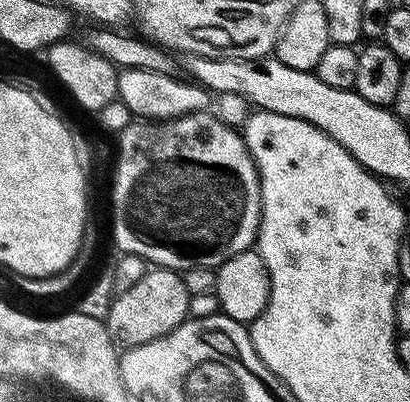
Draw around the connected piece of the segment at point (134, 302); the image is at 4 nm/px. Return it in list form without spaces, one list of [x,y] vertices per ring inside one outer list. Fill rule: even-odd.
[[[153,266],[145,271],[139,282],[135,282],[135,286],[131,286],[131,290],[114,295],[113,305],[104,323],[115,345],[125,350],[138,348],[140,344],[163,338],[181,325],[189,316],[189,298],[180,272]]]

